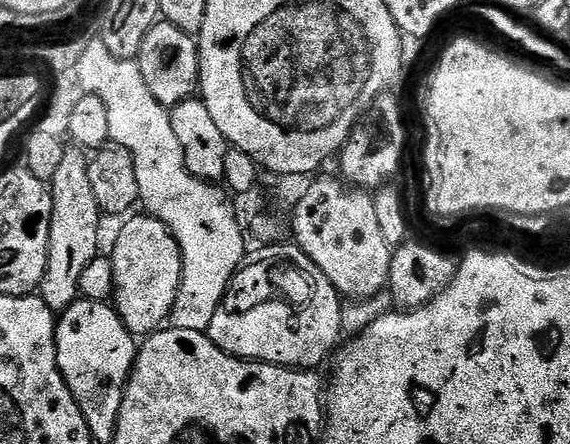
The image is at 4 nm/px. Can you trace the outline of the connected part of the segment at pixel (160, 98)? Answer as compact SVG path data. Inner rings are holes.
M165 22L154 24L152 30L148 30L148 38L144 38L136 59L140 74L144 74L144 82L148 82L148 90L152 90L152 98L166 109L191 99L199 91L202 66L198 42L184 30Z

